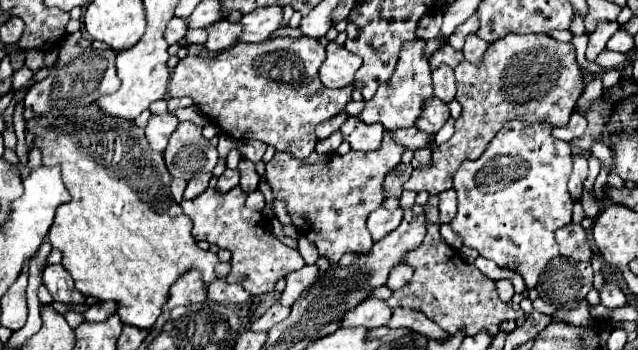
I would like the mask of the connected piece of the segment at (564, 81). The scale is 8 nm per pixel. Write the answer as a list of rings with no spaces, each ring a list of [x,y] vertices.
[[[511,34],[495,44],[489,44],[481,66],[467,64],[465,60],[455,68],[457,94],[455,100],[463,106],[455,122],[455,134],[433,150],[429,168],[413,170],[411,178],[403,184],[405,190],[441,194],[453,186],[453,174],[465,160],[477,160],[489,140],[503,128],[511,114],[523,122],[549,122],[553,126],[567,124],[577,98],[583,92],[583,78],[575,60],[575,46],[557,42],[543,34]]]

